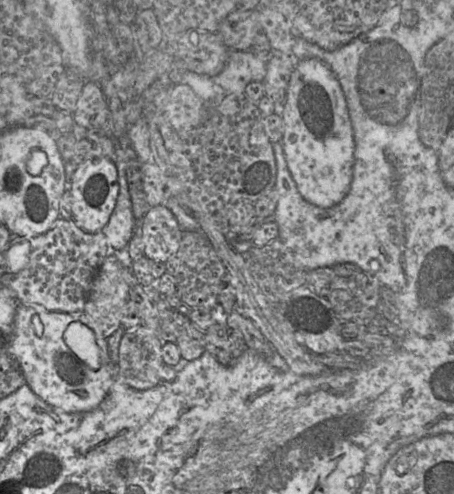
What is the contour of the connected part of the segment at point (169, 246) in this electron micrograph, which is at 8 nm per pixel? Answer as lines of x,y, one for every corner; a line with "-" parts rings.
165,205
150,207
141,224
143,256
166,263
178,254
183,232
174,214

